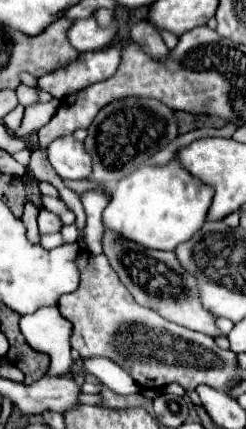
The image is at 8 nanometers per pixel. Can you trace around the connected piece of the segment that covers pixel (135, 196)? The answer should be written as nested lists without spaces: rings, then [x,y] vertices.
[[[172,159],[164,165],[140,165],[132,175],[116,183],[116,189],[112,191],[112,201],[104,209],[102,219],[104,219],[104,227],[112,227],[126,239],[132,239],[144,247],[152,247],[160,251],[174,251],[180,243],[188,241],[196,231],[200,231],[200,227],[206,221],[212,197],[214,197],[214,189],[210,185],[204,185],[200,179],[192,177],[180,165],[178,159]]]

